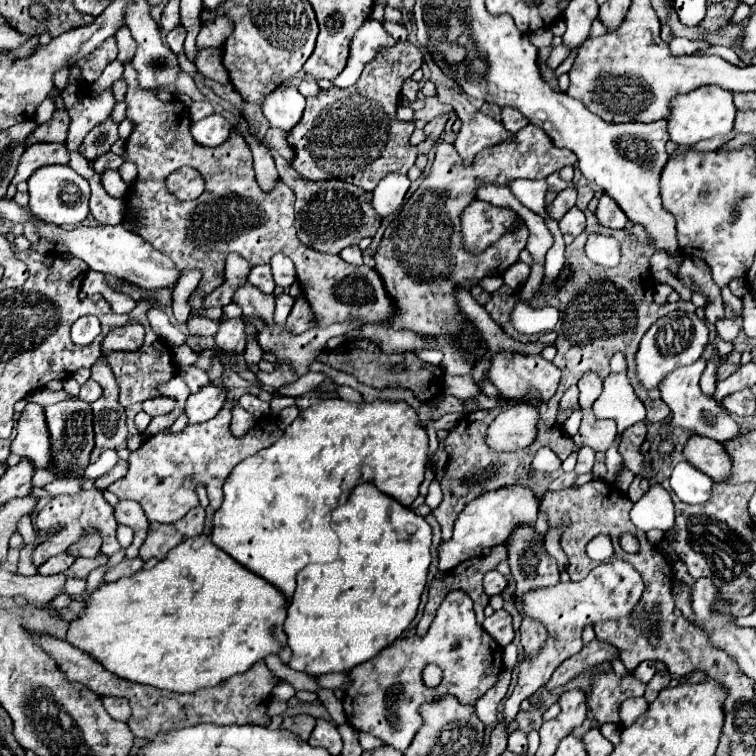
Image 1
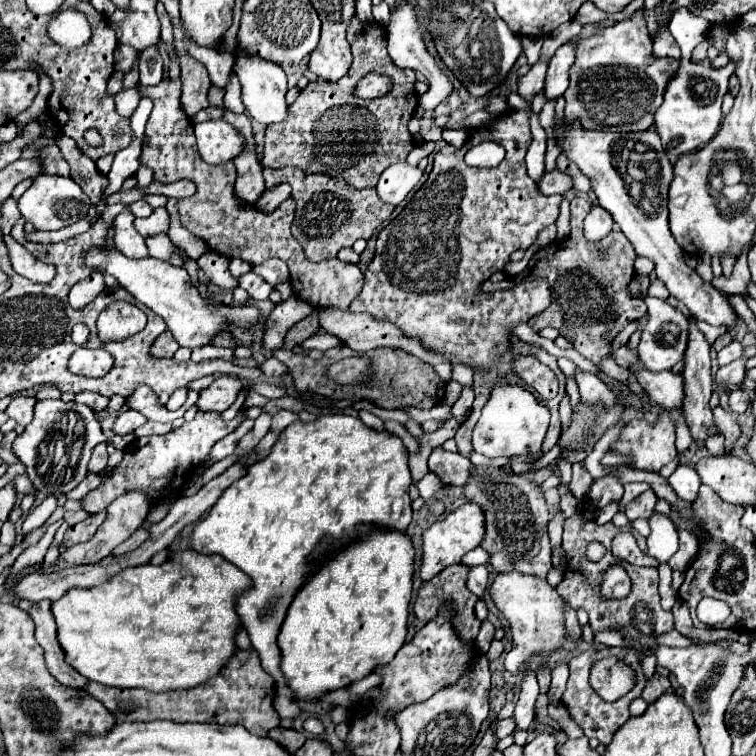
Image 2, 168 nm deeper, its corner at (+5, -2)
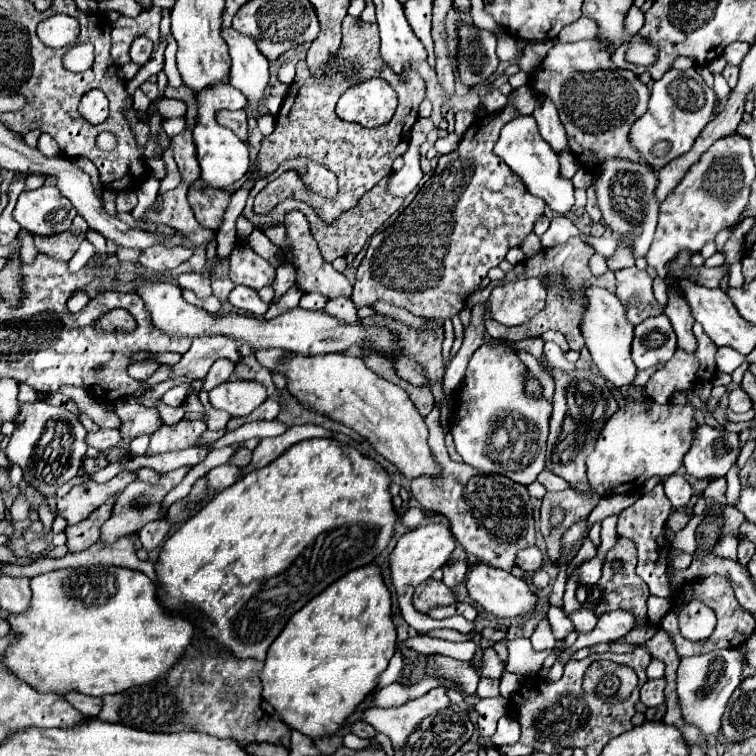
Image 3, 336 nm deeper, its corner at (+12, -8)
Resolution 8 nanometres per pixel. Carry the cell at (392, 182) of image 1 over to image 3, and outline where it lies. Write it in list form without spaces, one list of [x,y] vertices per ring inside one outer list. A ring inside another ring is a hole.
[[[410,146],[408,152],[404,152],[404,156],[402,156],[404,166],[398,172],[392,172],[388,178],[388,186],[386,186],[388,194],[404,198],[418,186],[418,182],[422,180],[418,156],[420,156],[420,150],[416,146]]]

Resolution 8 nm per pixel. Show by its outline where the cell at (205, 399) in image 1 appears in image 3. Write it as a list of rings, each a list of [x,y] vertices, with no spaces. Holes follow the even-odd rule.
[[[236,380],[224,382],[210,390],[210,404],[216,410],[226,410],[230,416],[248,416],[266,400],[266,388],[258,382]]]

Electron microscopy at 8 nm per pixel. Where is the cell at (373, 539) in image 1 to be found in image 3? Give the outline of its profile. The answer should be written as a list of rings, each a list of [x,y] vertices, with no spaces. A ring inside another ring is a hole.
[[[366,564],[364,568],[356,568],[348,574],[344,574],[340,580],[336,580],[332,586],[328,586],[324,592],[320,592],[320,596],[312,598],[304,608],[300,608],[300,612],[296,612],[296,616],[292,616],[292,620],[288,620],[288,624],[284,626],[284,630],[278,634],[278,638],[272,642],[266,662],[264,662],[264,670],[260,674],[262,680],[262,698],[274,706],[274,710],[280,714],[280,718],[290,726],[300,730],[302,734],[310,736],[310,738],[318,738],[318,736],[330,736],[334,734],[340,724],[348,718],[348,714],[352,714],[356,710],[356,706],[374,690],[376,682],[378,682],[378,674],[388,666],[388,660],[392,658],[396,650],[396,628],[392,624],[392,594],[384,582],[382,576],[382,568],[378,564]]]

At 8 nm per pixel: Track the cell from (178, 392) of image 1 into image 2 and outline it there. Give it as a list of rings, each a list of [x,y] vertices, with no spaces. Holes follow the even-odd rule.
[[[141,386],[139,390],[135,390],[135,394],[131,398],[127,398],[127,408],[133,408],[137,412],[141,412],[147,420],[157,420],[157,422],[173,422],[183,417],[183,414],[193,406],[199,397],[199,393],[189,390],[186,402],[175,412],[169,412],[165,406],[159,404],[159,400],[155,398],[155,392],[147,386]]]

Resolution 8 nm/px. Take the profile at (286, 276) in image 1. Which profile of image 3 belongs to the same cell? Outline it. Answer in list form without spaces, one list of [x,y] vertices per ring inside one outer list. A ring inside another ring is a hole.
[[[236,246],[230,254],[230,278],[234,284],[260,290],[276,278],[276,268],[258,256],[250,246]]]

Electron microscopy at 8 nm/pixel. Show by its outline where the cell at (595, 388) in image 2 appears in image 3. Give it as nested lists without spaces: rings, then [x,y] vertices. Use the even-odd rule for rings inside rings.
[[[546,342],[546,344],[544,344],[544,354],[546,354],[548,360],[552,360],[554,368],[558,368],[558,370],[562,370],[562,372],[572,372],[572,370],[574,370],[574,364],[570,364],[570,362],[564,360],[562,350],[560,350],[554,342]]]

